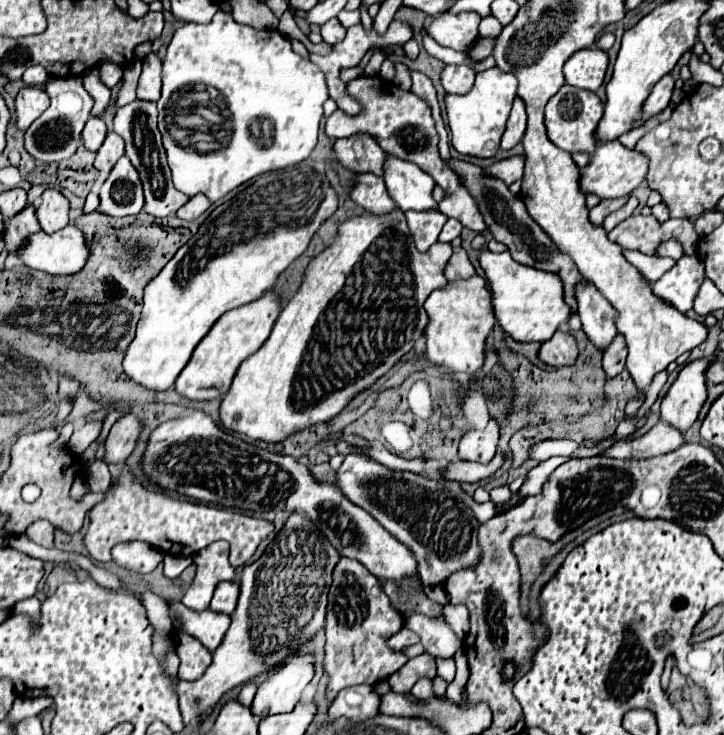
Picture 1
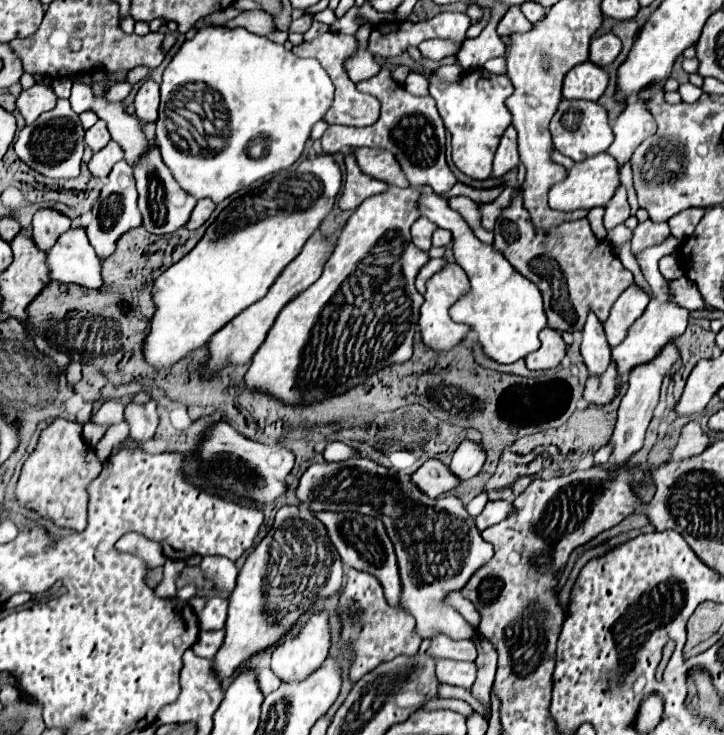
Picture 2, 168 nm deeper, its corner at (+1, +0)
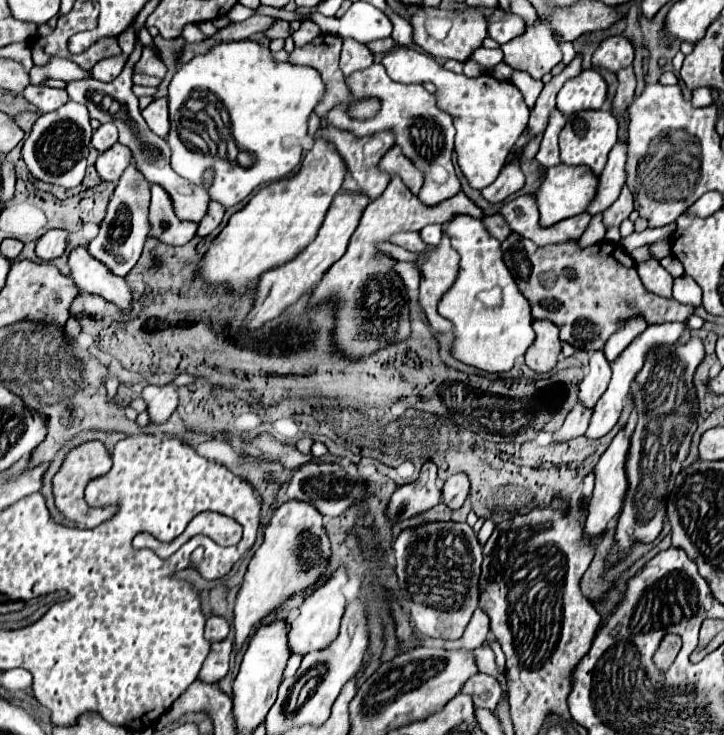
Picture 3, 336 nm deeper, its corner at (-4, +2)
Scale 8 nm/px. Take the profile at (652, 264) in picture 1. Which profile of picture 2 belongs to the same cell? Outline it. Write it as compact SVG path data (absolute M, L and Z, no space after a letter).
M664 256L664 258L660 258L660 272L664 278L676 280L684 274L684 268L680 266L680 262L674 256Z

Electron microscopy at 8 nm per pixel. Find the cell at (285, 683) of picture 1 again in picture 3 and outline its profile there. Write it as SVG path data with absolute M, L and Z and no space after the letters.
M341 564L329 578L323 586L317 586L315 590L311 590L303 604L299 606L299 616L297 620L291 624L291 630L289 630L289 644L291 644L291 650L305 656L307 652L313 652L313 650L321 650L325 646L329 646L333 642L333 638L337 636L339 632L339 622L341 622L341 616L345 612L345 596L343 596L343 586L347 584L347 568Z

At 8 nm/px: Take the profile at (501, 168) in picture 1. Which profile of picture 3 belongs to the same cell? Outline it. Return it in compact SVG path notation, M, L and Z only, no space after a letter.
M393 176L385 192L369 202L369 206L363 212L363 218L351 236L349 248L343 254L341 260L337 260L329 272L323 276L323 280L313 290L311 302L317 304L325 298L337 298L337 330L335 330L335 342L341 346L341 350L353 358L373 354L379 348L385 348L389 344L407 340L411 328L409 328L409 302L405 300L405 286L401 278L391 270L393 260L381 254L381 260L375 258L377 248L375 242L389 240L393 232L415 232L421 230L427 224L447 224L453 216L467 214L481 218L481 210L463 194L445 200L443 204L435 208L425 208L415 194L409 192L409 188L403 184L399 176Z

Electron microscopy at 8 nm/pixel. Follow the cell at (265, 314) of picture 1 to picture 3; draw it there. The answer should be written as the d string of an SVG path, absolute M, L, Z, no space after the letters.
M341 190L335 196L335 200L329 206L329 212L323 220L323 226L319 228L317 236L313 238L313 244L309 244L309 248L305 248L305 252L299 252L289 264L281 264L281 268L271 268L269 272L265 272L265 276L261 276L255 306L247 316L247 330L259 328L263 322L277 318L287 306L297 302L301 294L311 290L323 278L323 274L345 254L349 238L355 232L367 204L369 204L369 200L365 200L365 196L357 196L357 192Z

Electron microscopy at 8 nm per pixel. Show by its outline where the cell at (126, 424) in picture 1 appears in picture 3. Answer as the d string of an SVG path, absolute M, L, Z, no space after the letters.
M173 384L165 386L145 386L141 396L147 400L147 412L151 414L153 424L165 422L177 408L179 396Z

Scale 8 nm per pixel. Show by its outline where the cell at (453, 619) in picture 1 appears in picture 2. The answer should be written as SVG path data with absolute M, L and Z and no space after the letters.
M370 458L312 464L300 478L298 498L308 504L310 510L378 516L396 548L402 576L402 606L416 618L416 634L420 634L420 638L432 638L444 632L454 640L474 636L476 630L454 608L442 606L442 598L450 590L460 590L470 576L494 556L494 548L480 536L474 518L466 512L460 498L428 498L412 486L410 478L400 480L398 474Z

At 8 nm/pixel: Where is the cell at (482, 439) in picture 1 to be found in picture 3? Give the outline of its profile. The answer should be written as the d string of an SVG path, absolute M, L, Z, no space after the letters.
M459 472L445 480L445 484L441 488L441 502L451 510L459 510L467 498L467 494L469 494L469 478L463 472Z

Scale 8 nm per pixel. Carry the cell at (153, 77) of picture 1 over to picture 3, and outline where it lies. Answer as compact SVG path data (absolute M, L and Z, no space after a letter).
M157 98L153 100L145 110L143 118L147 126L161 138L167 138L169 134L169 112L167 112L167 98Z

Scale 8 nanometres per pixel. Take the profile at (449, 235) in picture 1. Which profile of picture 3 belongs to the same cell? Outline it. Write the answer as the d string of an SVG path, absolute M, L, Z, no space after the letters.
M439 224L425 226L419 234L421 234L421 240L425 240L427 246L437 246L439 240L441 240L441 226Z

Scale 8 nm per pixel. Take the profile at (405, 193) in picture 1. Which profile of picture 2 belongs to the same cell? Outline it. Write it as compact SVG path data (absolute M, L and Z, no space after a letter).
M420 186L418 190L420 198L416 202L416 208L420 210L420 216L452 232L456 262L466 270L470 278L470 292L450 308L452 320L472 326L472 330L478 332L478 342L482 344L484 352L502 364L516 362L518 358L526 358L530 352L538 350L538 334L548 326L544 300L538 286L532 280L516 274L510 262L498 250L494 250L494 246L480 242L464 218L458 212L450 210L448 202L430 186Z

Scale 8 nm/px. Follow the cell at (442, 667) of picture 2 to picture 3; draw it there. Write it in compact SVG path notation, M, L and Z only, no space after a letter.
M481 672L477 676L471 676L461 692L471 694L475 706L489 708L489 710L495 710L503 696L503 688L499 686L499 682L493 676L487 676Z

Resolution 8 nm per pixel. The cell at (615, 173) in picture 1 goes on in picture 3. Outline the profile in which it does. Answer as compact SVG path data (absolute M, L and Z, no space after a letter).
M559 164L559 166L547 168L545 178L543 178L543 182L541 182L541 186L535 194L541 228L543 226L549 228L549 226L557 224L559 220L565 220L565 218L571 218L571 216L577 216L577 214L585 212L585 208L593 200L595 192L597 192L597 176L593 176L591 170L585 168L585 166Z

